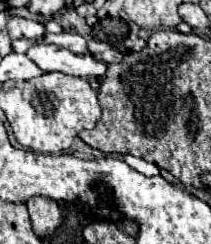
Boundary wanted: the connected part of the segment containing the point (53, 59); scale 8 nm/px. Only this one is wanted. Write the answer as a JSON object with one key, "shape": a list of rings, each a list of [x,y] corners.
{"shape":[[[33,44],[27,52],[27,58],[33,60],[43,72],[63,72],[69,76],[103,76],[105,64],[97,62],[93,56],[79,56],[71,50],[65,50],[55,44]]]}

